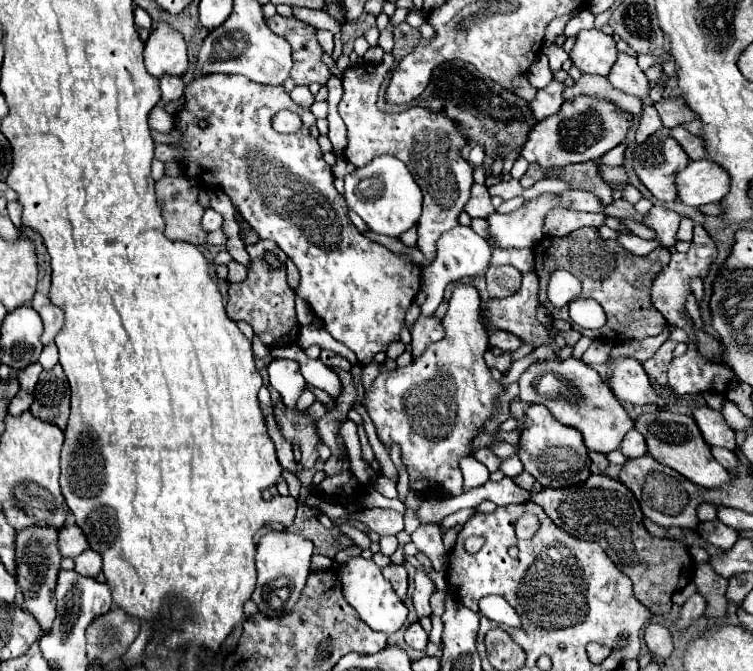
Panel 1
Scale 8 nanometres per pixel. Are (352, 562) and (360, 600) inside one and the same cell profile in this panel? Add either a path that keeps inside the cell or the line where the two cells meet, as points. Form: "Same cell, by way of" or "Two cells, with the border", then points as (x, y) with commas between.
Same cell, by way of (357, 581)

